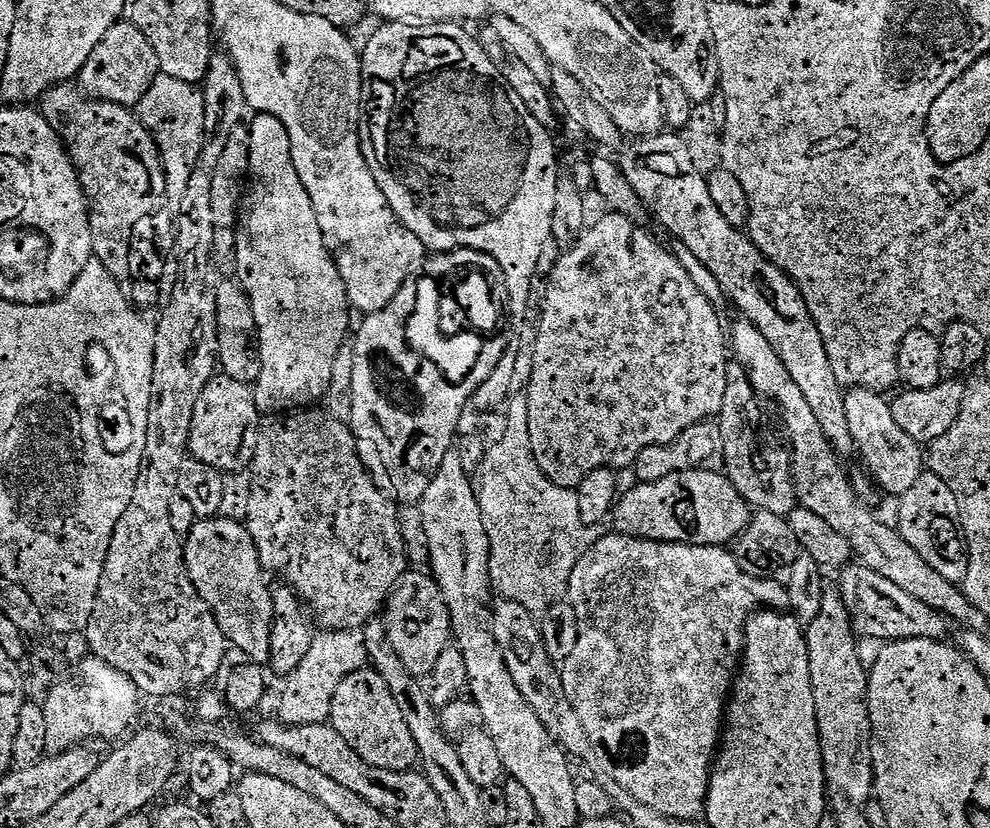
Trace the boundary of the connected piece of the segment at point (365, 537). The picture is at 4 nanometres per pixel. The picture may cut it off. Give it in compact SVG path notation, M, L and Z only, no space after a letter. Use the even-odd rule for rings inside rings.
M290 410L285 414L272 414L267 417L272 431L260 433L257 450L253 456L250 473L252 473L252 489L248 492L248 520L246 527L254 546L260 555L260 565L269 573L277 572L279 579L292 588L304 601L305 608L318 612L374 612L376 614L387 605L394 586L404 573L409 571L408 555L402 542L402 530L398 526L400 513L397 505L387 492L383 492L372 480L368 465L362 462L360 451L356 449L356 439L352 437L352 429L347 423L335 420L328 412L312 412L316 410Z

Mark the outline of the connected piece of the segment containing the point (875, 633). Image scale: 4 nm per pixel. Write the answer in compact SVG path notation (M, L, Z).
M859 562L849 563L847 566L839 569L840 584L838 583L838 591L842 602L846 604L846 610L852 619L852 628L855 630L857 637L864 638L869 636L872 640L880 640L879 642L891 642L894 640L939 640L943 641L944 636L950 627L948 617L940 612L932 611L930 606L926 606L926 602L918 602L918 598L914 598L910 594L906 594L906 590L894 586L894 582L882 578L882 574L874 574L874 570L870 570L866 565Z

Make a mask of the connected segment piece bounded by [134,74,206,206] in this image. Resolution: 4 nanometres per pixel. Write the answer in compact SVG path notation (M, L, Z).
M161 74L154 78L134 111L160 151L164 163L164 194L167 203L178 206L186 195L186 185L190 182L190 174L194 174L194 166L204 145L206 110L203 91L195 84Z

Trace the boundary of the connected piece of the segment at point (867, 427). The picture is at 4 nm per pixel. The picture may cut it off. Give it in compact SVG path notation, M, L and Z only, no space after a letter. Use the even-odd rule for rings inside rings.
M852 386L844 392L845 414L850 424L850 434L856 443L858 456L864 459L870 475L884 492L898 498L925 471L925 458L920 445L894 422L889 401L879 391L863 386Z

